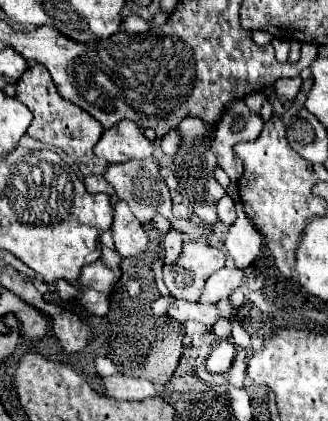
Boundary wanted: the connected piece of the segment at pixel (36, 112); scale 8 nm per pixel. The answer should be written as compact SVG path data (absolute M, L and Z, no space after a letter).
M41 65L27 69L23 73L23 77L17 81L17 99L21 99L33 113L33 121L27 129L27 133L33 139L39 139L41 143L59 147L65 153L69 153L85 177L101 175L107 169L109 163L105 159L95 157L95 153L93 153L93 143L97 143L103 133L101 123L97 123L97 119L93 119L87 111L81 111L81 107L77 107L75 103L63 99L57 91L49 71L45 71Z

